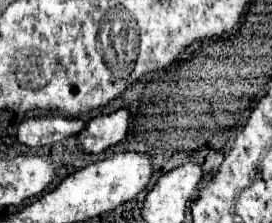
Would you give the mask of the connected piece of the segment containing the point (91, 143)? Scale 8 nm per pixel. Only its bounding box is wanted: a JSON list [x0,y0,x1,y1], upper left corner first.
[78,107,130,153]

